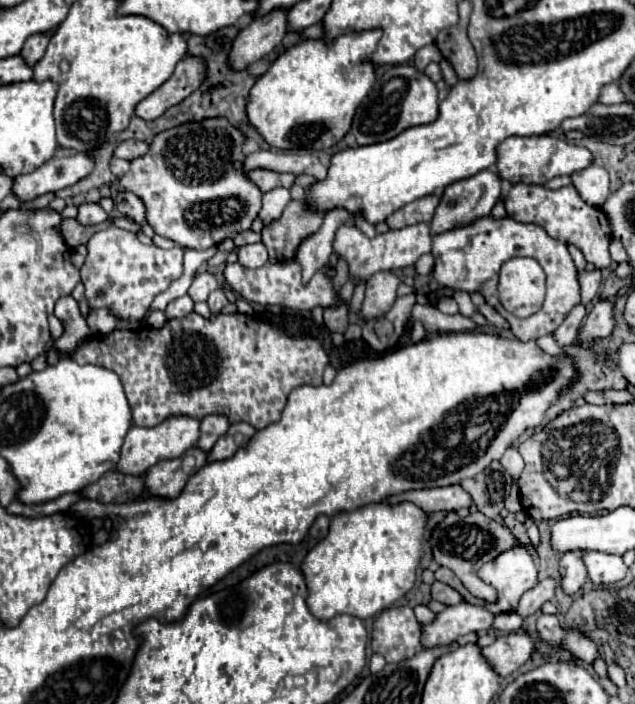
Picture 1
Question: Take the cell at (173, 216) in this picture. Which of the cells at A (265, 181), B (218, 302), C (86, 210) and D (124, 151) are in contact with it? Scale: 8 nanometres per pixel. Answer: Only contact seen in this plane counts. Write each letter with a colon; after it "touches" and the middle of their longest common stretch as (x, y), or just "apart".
A: touches (253, 183)
B: apart
C: apart
D: touches (143, 155)

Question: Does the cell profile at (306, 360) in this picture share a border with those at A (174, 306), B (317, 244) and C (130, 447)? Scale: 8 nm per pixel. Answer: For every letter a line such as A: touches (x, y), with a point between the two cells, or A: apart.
A: touches (180, 317)
B: apart
C: touches (167, 418)

